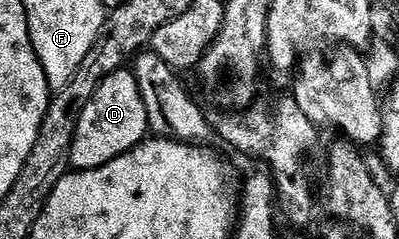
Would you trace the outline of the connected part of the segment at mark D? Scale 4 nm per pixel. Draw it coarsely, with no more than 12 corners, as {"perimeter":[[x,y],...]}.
{"perimeter":[[130,69],[85,104],[71,145],[76,171],[96,170],[148,137]]}

